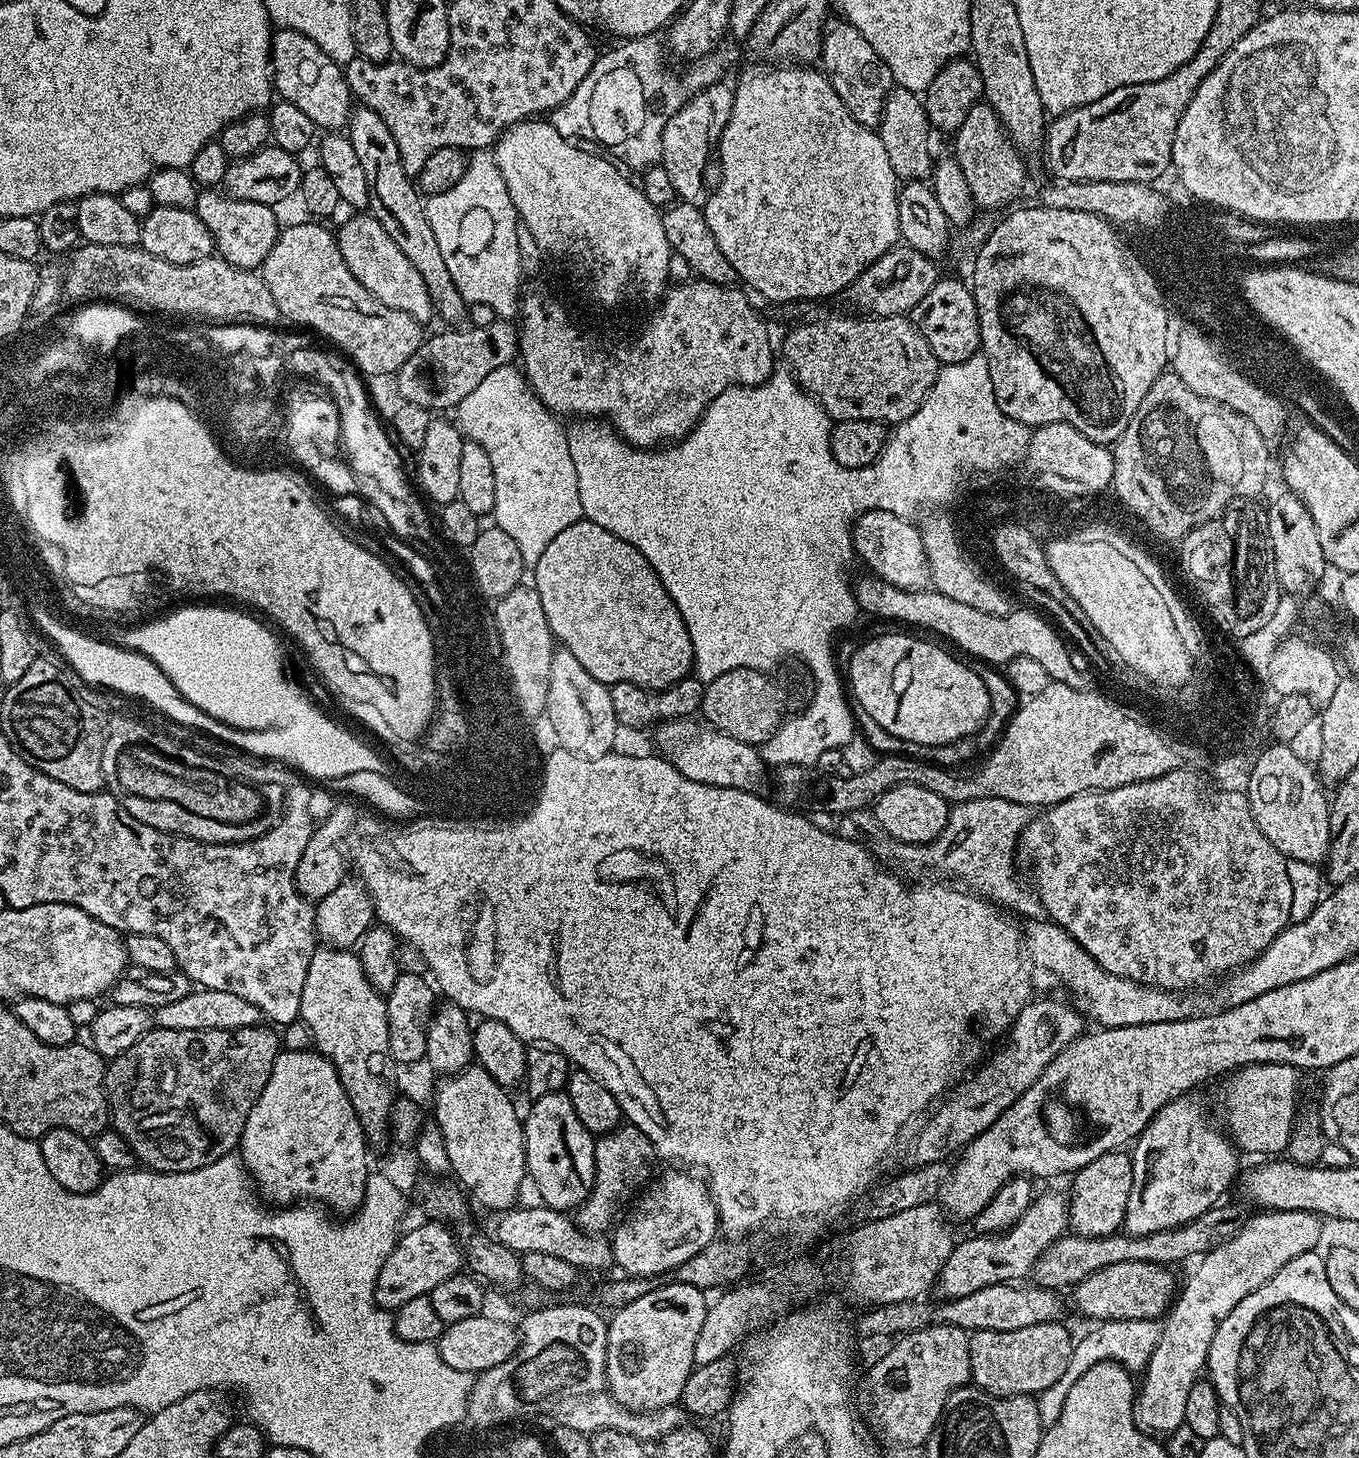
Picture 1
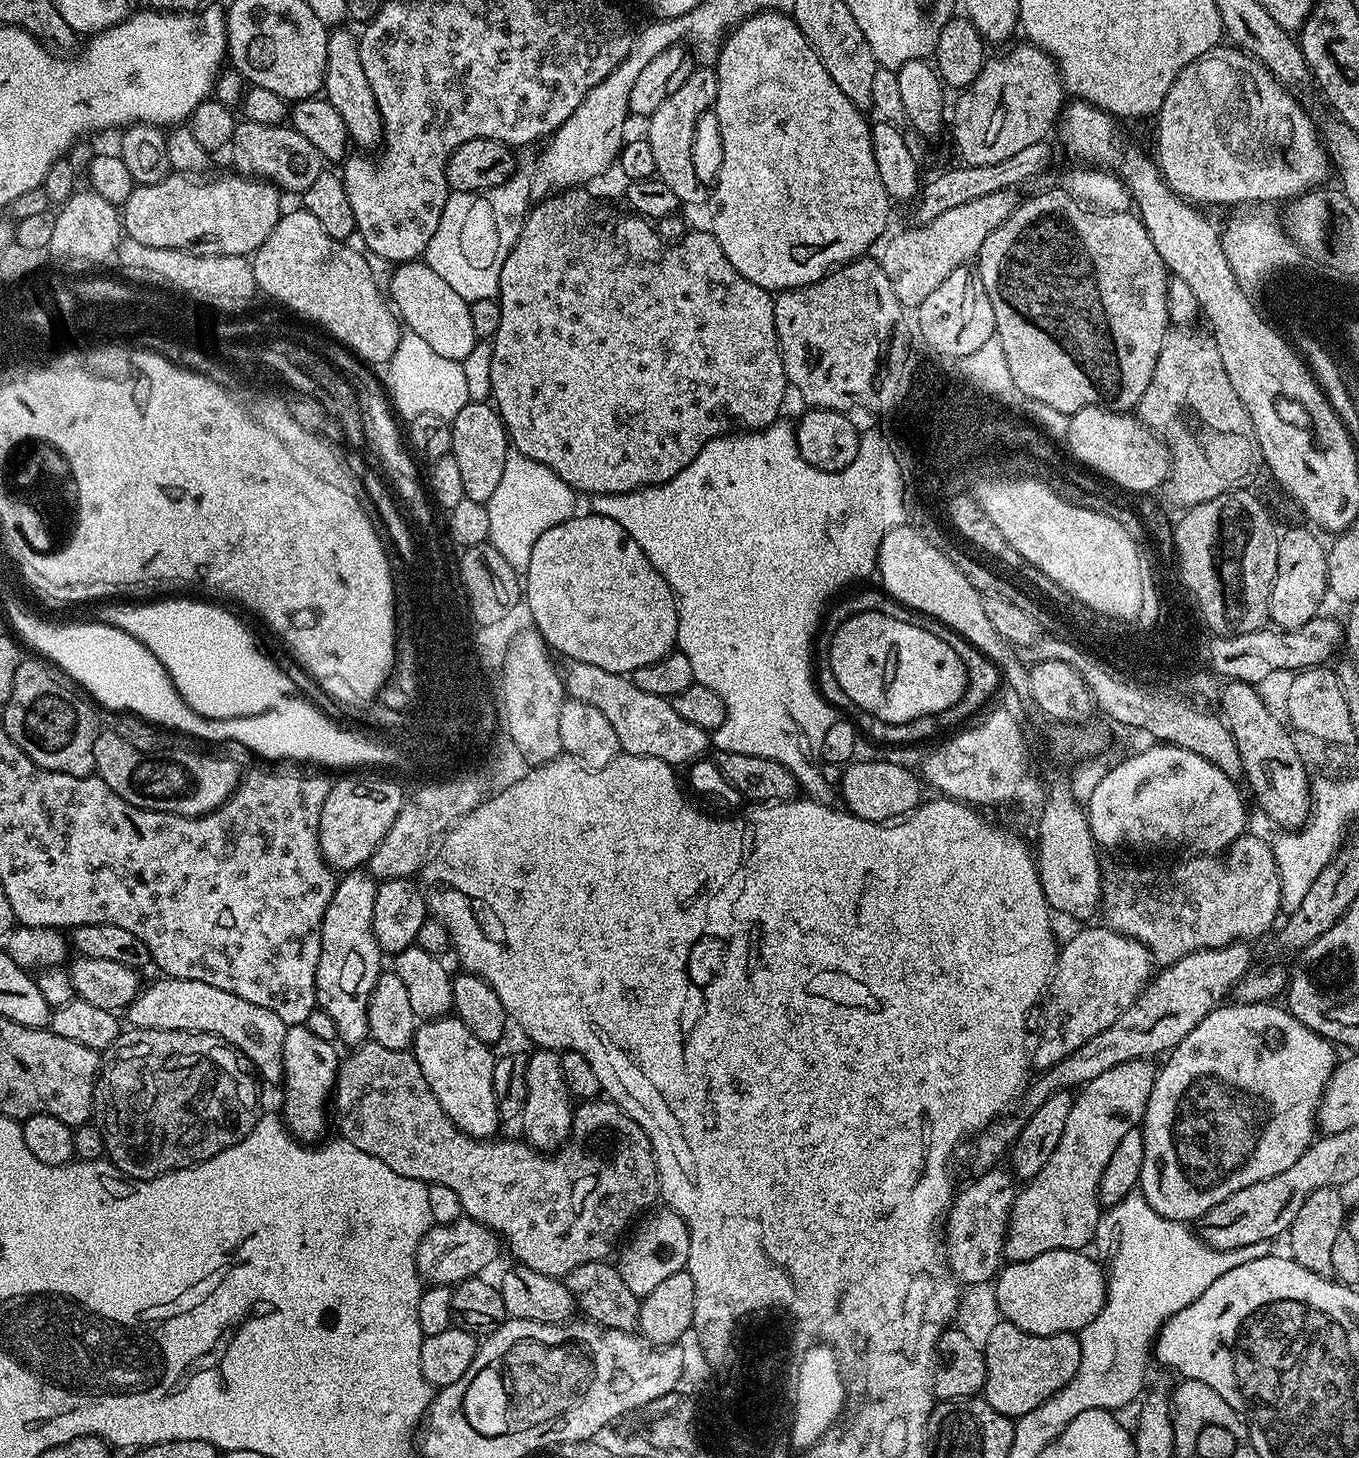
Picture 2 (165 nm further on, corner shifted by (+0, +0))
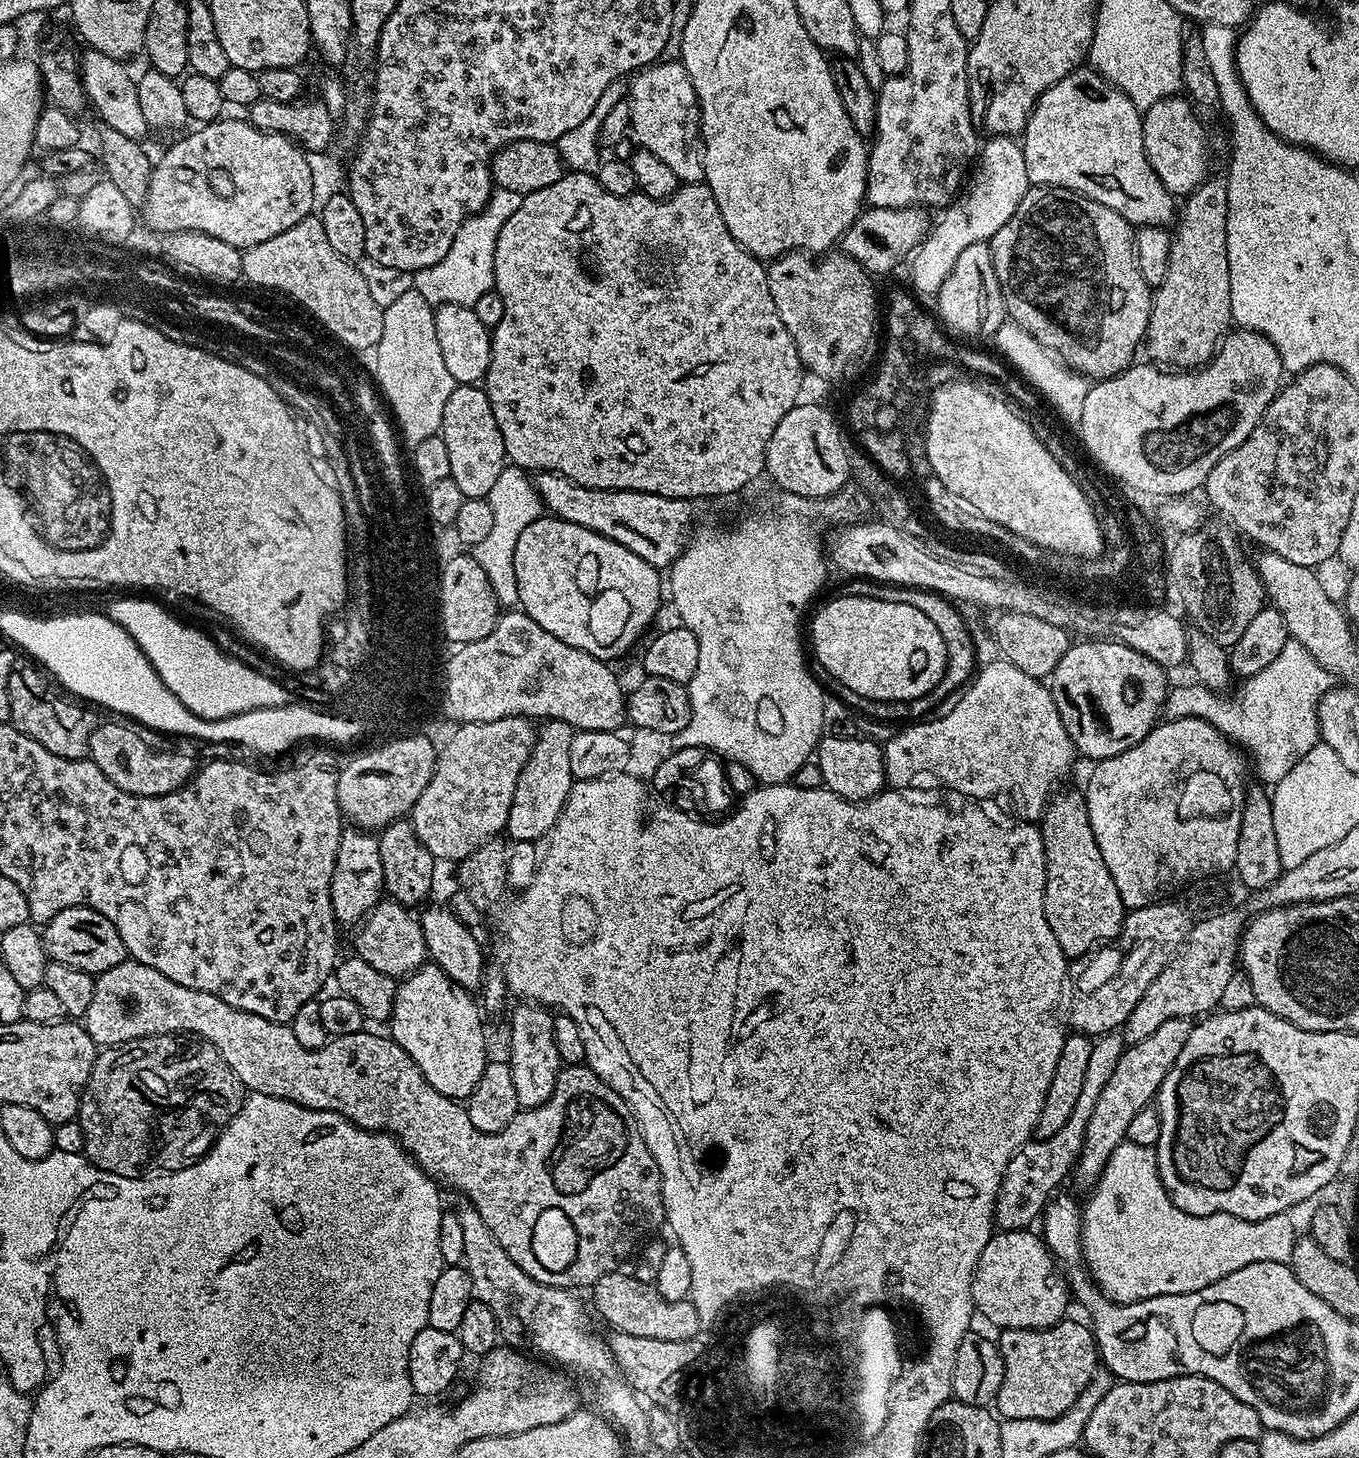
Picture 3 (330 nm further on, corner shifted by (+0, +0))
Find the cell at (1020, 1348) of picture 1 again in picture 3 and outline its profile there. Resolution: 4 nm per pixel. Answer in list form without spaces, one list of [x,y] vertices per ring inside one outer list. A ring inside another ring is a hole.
[[[1065,1318],[1047,1330],[1006,1328],[999,1335],[1004,1377],[994,1408],[1005,1420],[1056,1420],[1078,1402],[1098,1371],[1096,1337],[1087,1323]]]

